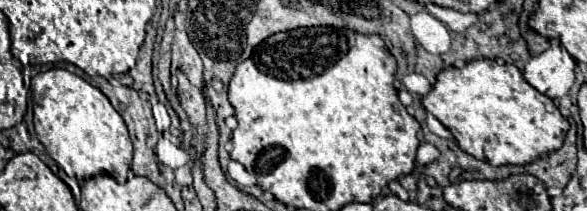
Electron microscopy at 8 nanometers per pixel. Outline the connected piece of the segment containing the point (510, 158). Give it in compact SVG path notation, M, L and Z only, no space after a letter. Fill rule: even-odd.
M479 58L467 62L463 68L445 68L437 74L435 84L427 96L423 96L423 106L433 114L445 128L451 130L459 148L479 160L485 160L493 166L505 164L529 164L539 154L557 150L569 130L569 122L561 116L551 98L537 92L523 74L513 64L499 64L491 58Z

